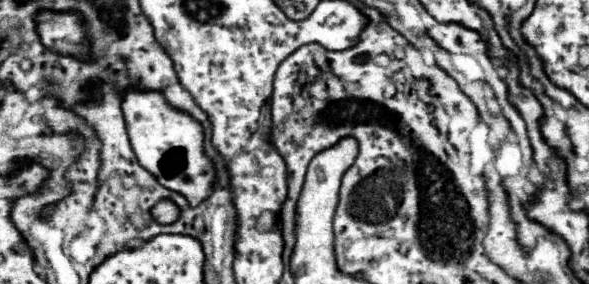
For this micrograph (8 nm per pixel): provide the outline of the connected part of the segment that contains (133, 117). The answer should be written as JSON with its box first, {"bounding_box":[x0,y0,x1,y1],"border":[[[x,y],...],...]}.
{"bounding_box":[123,92,215,204],"border":[[[127,92],[123,102],[127,130],[131,146],[137,154],[139,164],[153,172],[165,188],[181,192],[191,204],[199,204],[213,192],[215,168],[213,162],[201,152],[203,150],[203,128],[191,116],[177,112],[165,104],[161,92]]]}

